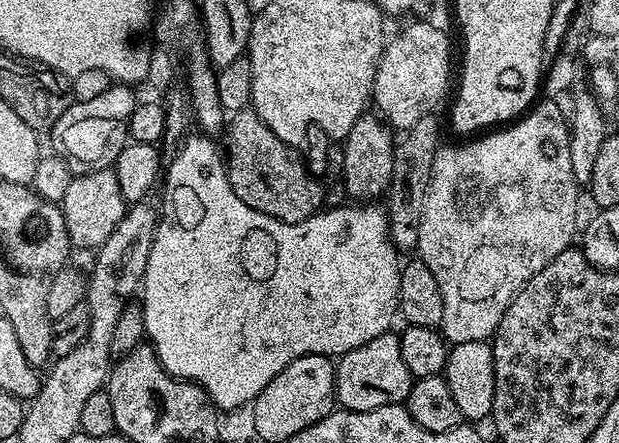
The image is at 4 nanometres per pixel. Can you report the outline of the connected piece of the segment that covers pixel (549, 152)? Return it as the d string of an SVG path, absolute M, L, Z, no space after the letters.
M544 99L509 125L459 142L462 143L459 147L439 146L436 153L416 251L440 287L443 298L440 330L447 344L489 340L526 282L540 273L552 257L567 250L573 239L575 242L580 184L572 173L570 127L561 109L552 100Z

